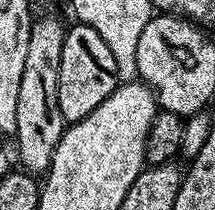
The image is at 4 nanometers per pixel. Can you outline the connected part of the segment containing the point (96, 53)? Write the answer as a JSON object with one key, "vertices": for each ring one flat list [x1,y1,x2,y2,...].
{"vertices":[[72,24,67,27,62,44,62,64,58,68,58,108,62,108,65,123,81,122,106,96,115,92,118,85,114,55,110,47,94,28]]}

